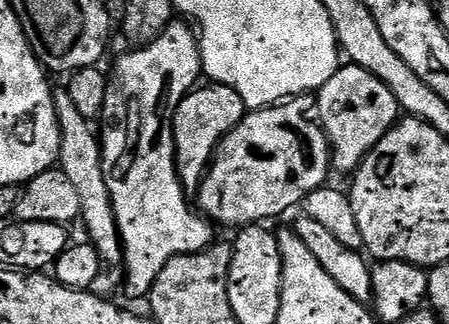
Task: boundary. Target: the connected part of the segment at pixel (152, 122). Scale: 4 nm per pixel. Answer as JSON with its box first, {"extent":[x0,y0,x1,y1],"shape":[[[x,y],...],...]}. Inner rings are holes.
{"extent":[100,22,216,298],"shape":[[[171,22],[153,43],[139,50],[130,50],[127,56],[115,62],[114,73],[111,71],[108,76],[104,110],[100,117],[104,182],[108,182],[116,226],[122,236],[126,288],[132,295],[142,298],[149,297],[160,270],[172,258],[203,252],[216,240],[211,221],[195,211],[191,201],[190,204],[186,201],[188,192],[182,186],[174,161],[174,112],[203,75],[199,37],[189,23],[178,23]]]}

